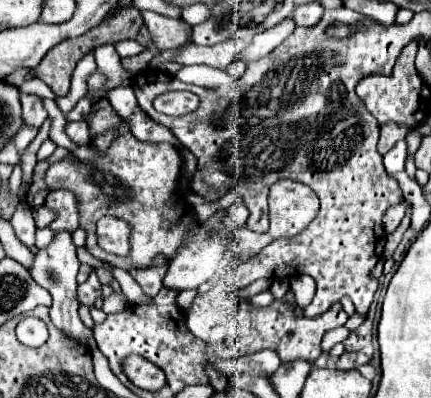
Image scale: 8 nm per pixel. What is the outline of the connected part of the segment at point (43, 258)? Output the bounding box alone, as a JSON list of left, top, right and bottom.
[30,231,96,351]

